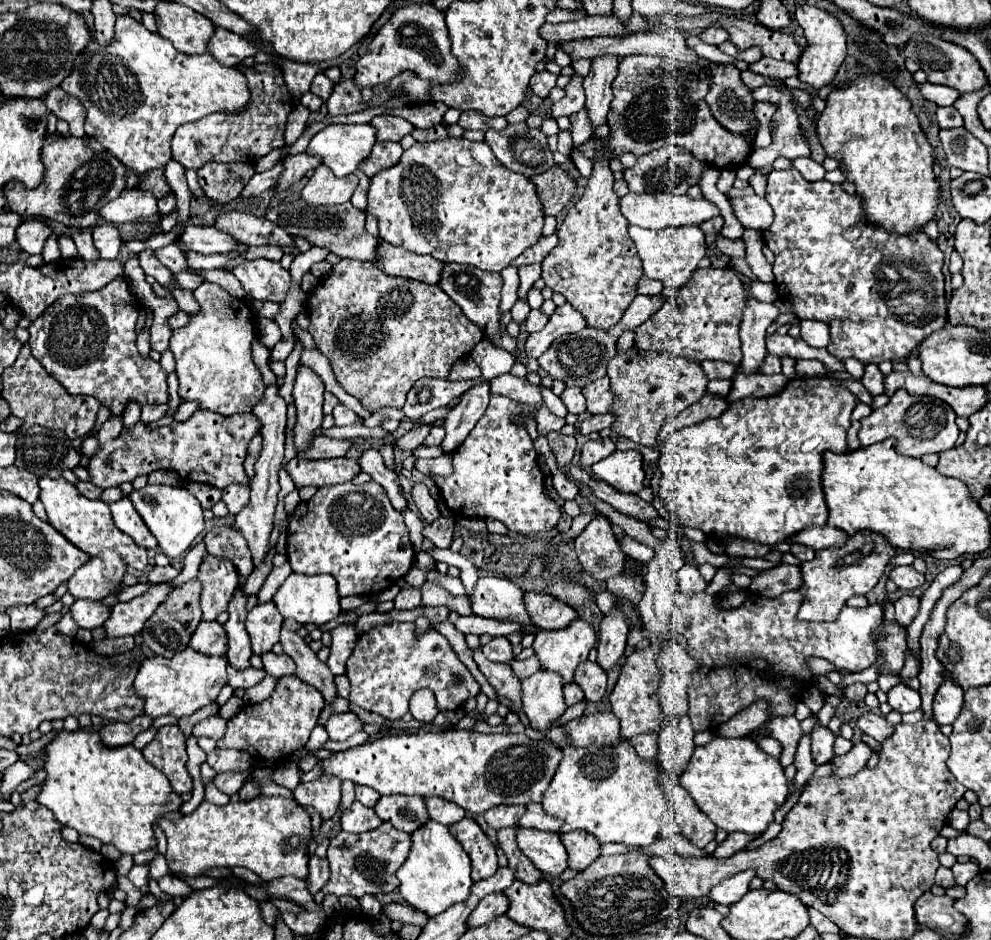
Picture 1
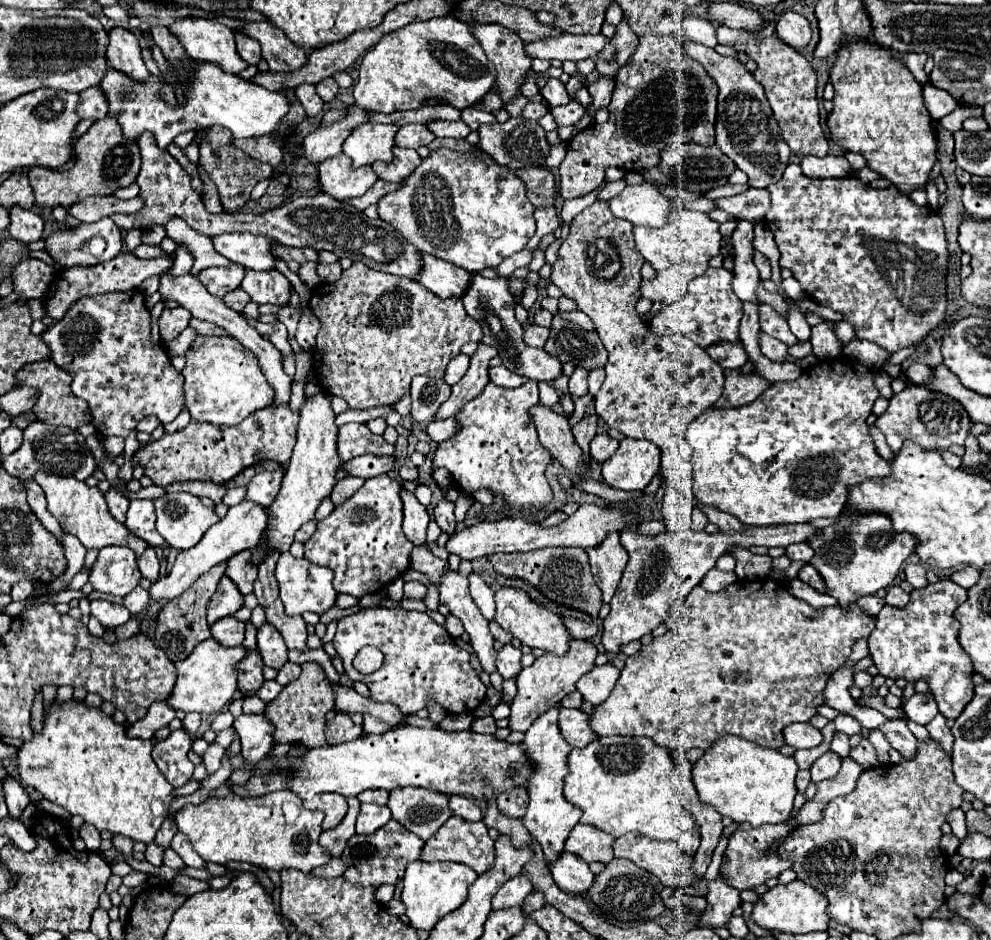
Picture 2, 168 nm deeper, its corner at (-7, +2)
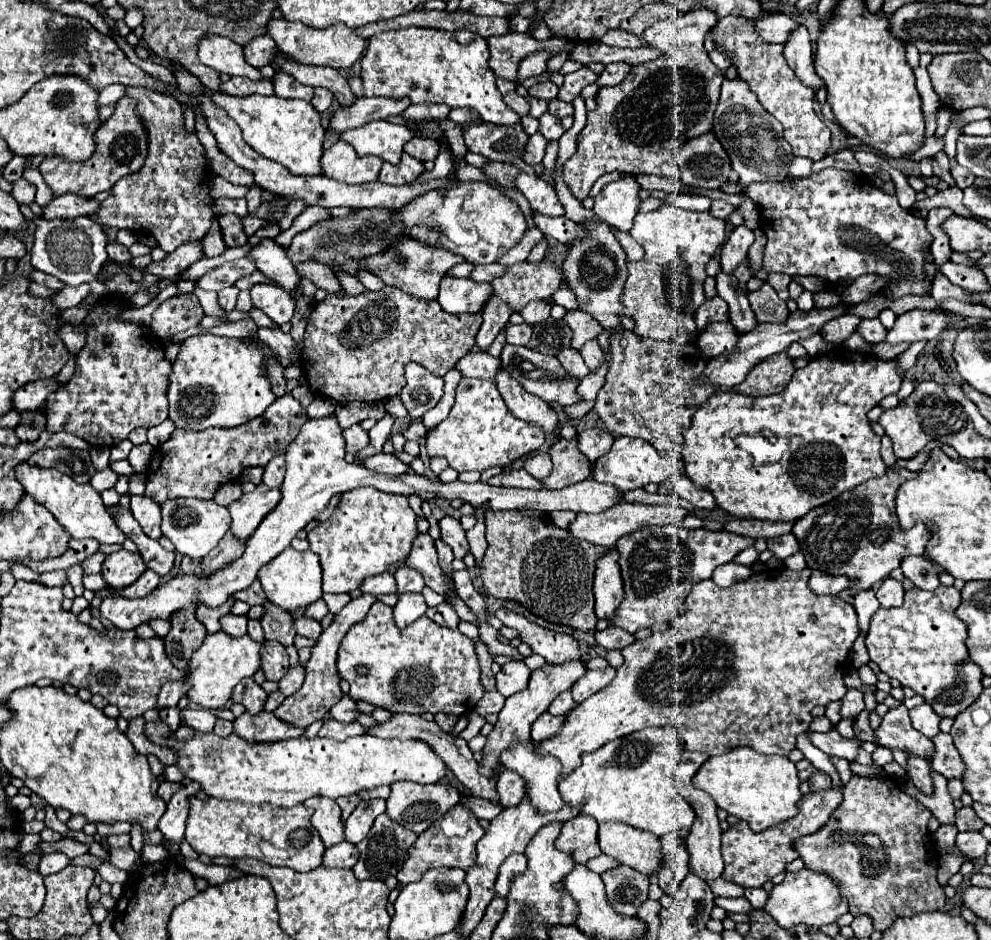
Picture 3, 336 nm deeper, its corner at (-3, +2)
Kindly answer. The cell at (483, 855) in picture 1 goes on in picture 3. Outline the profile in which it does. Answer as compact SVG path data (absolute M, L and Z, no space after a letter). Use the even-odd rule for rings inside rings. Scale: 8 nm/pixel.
M456 804L442 818L438 818L426 832L422 832L416 842L408 848L408 860L396 874L400 884L418 882L422 874L430 868L462 868L468 870L476 862L476 842L484 836L484 828L470 814L468 806Z

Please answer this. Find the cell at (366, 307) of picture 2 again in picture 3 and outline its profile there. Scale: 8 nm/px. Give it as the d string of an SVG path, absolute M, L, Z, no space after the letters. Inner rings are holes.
M386 286L380 292L364 292L360 296L326 296L324 302L314 304L306 334L304 334L304 372L310 382L310 390L332 398L338 404L346 402L382 402L400 394L404 386L404 364L416 362L428 368L432 374L444 376L452 366L468 354L476 342L476 330L480 330L482 314L448 314L438 302L418 300L404 294L398 288Z

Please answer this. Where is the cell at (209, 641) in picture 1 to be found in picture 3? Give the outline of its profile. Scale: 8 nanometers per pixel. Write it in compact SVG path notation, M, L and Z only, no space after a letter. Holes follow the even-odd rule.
M226 614L220 618L220 624L222 624L222 630L230 636L242 636L246 634L246 624L248 624L248 618L246 616L234 616L234 614Z

